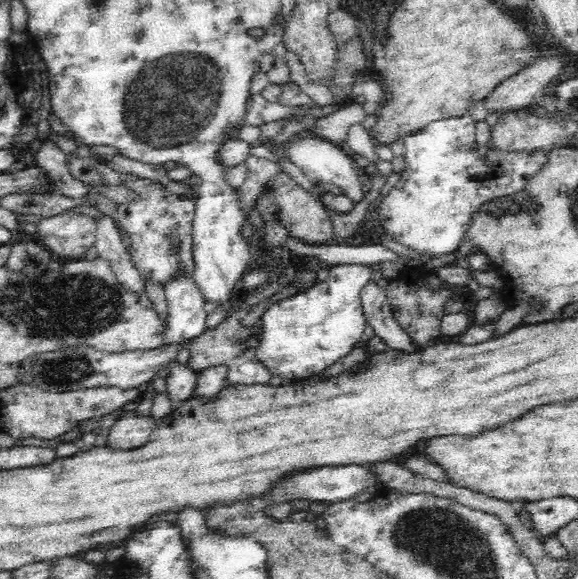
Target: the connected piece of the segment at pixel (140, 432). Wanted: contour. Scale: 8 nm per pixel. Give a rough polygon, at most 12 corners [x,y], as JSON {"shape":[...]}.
{"shape":[[123,413],[106,434],[106,449],[144,446],[156,424]]}

